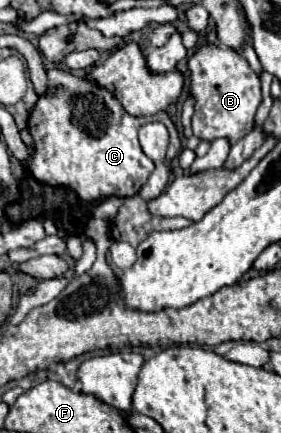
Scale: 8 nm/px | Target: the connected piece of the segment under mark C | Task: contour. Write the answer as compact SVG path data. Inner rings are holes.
M53 68L49 70L47 94L37 100L29 116L29 132L35 138L31 174L49 186L69 186L83 200L133 196L141 190L155 168L155 164L143 154L137 140L137 130L147 122L161 122L167 126L167 162L171 162L181 152L181 142L175 124L165 112L135 118L127 114L117 98L105 88L89 82L87 78L77 78L69 72Z

